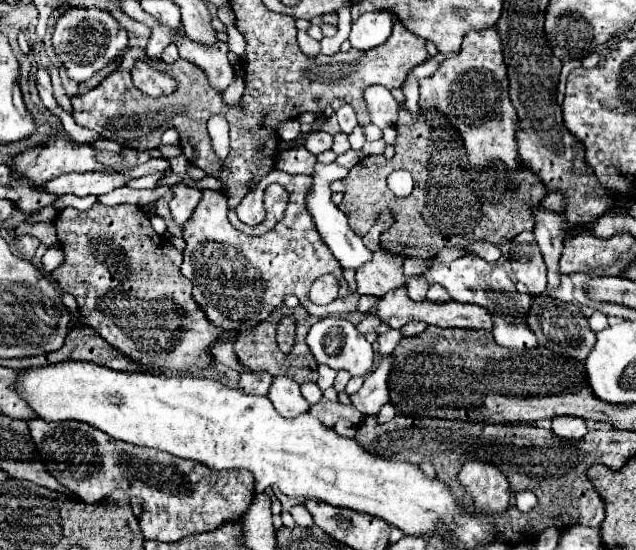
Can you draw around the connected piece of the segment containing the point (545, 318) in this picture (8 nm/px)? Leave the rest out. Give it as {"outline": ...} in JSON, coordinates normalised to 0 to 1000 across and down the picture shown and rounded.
{"outline":[[[849,535],[836,542],[827,585],[830,585],[830,596],[836,596],[836,604],[843,607],[846,629],[862,633],[865,640],[881,640],[881,647],[890,647],[890,651],[921,655],[937,625],[937,604],[928,596],[925,578],[915,571],[912,556],[874,545],[862,535]]]}

